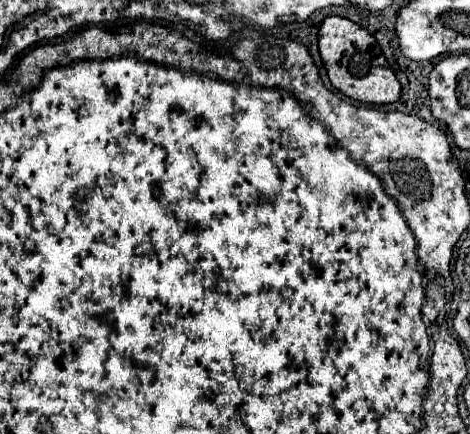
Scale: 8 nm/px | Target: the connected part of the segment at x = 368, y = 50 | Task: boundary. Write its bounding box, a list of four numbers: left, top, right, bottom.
[319,16,401,104]

